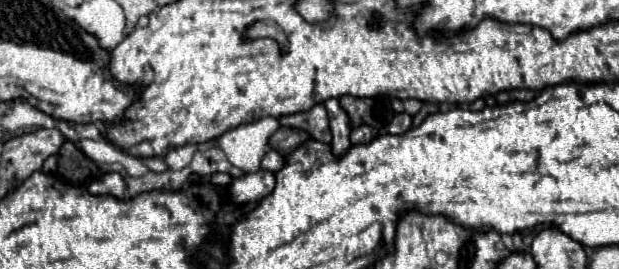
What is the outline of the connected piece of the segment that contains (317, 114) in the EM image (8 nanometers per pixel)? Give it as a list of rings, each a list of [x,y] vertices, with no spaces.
[[[317,103],[313,109],[303,111],[303,113],[293,113],[293,115],[279,117],[279,123],[283,127],[301,129],[301,131],[309,133],[317,141],[323,141],[323,143],[329,143],[331,141],[329,119],[327,119],[327,111],[325,111],[323,103]]]

